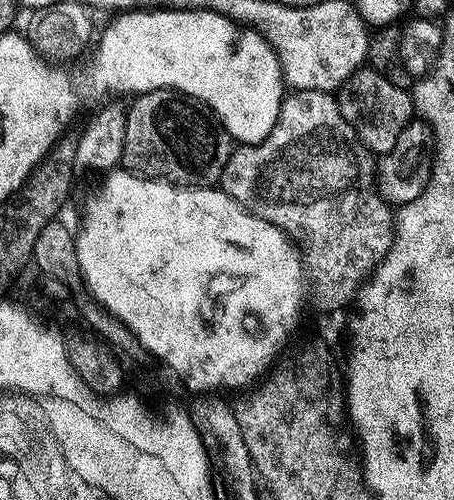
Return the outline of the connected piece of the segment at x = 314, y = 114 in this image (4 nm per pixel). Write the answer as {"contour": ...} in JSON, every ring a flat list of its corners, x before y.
{"contour":[[295,90,291,95,284,97,279,103,279,115,275,121,275,127,256,144,256,146,236,145,231,151,229,160,223,169,221,188,230,198,240,202,244,210,250,214,256,214,259,218,264,218,269,224,283,231,292,242,295,243,305,267,306,273,315,281,314,297,321,304,325,304,338,311,347,301,354,299,359,293,360,286,365,279,374,271,375,267,382,262,383,257,389,252,391,241,395,239,393,229,392,207,381,197,377,189,377,166,372,153,364,146,359,135,355,133,352,119,339,110,339,104,334,93,325,90]]}

